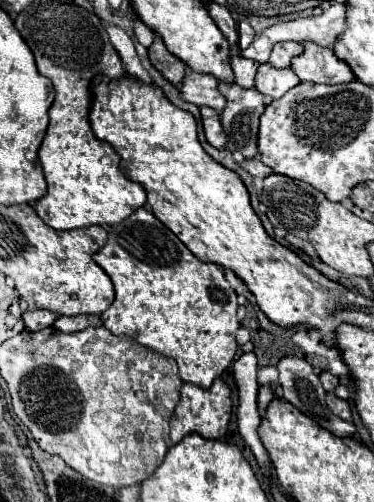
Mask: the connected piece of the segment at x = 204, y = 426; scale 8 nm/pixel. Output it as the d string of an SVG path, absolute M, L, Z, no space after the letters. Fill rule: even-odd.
M217 379L209 389L185 383L181 387L181 399L171 417L171 443L173 445L179 443L189 433L197 433L205 439L219 439L227 433L229 419L231 419L231 391L221 379Z

